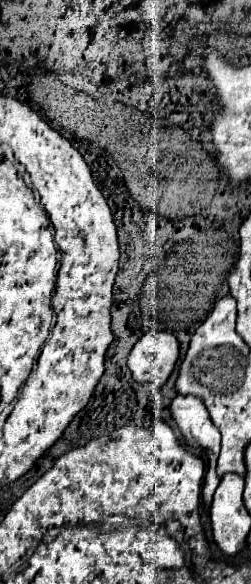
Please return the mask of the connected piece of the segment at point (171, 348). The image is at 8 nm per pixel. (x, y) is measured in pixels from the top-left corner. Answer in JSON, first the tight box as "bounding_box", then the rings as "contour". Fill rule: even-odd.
{"bounding_box":[127,329,179,386],"contour":[[[150,329],[133,346],[127,366],[137,382],[163,386],[179,358],[179,344],[172,332]]]}

